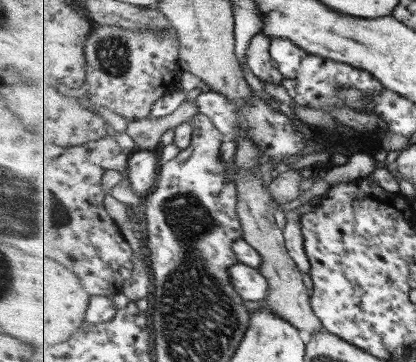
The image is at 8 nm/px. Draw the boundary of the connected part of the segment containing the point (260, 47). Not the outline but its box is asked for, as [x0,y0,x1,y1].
[246,34,284,85]

